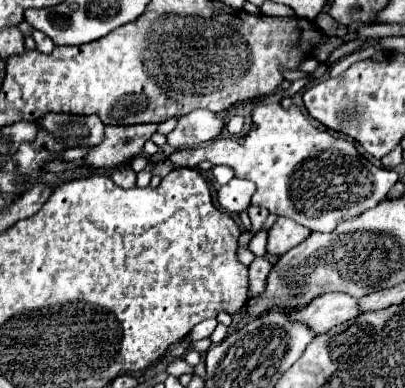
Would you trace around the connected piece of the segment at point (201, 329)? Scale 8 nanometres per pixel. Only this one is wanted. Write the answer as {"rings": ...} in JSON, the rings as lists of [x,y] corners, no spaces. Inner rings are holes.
{"rings":[[[213,318],[213,320],[203,320],[203,322],[199,322],[199,324],[191,330],[189,338],[191,338],[193,342],[195,342],[195,340],[201,340],[201,338],[209,338],[215,328],[217,328],[217,320],[215,320],[215,318]]]}

